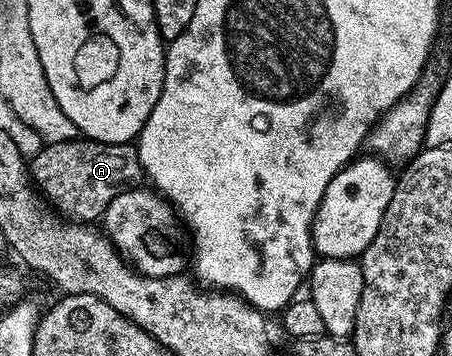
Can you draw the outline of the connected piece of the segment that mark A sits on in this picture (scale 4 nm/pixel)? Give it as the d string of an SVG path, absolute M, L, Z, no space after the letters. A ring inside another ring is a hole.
M88 140L51 142L32 158L29 171L34 185L52 203L58 214L82 224L93 224L104 215L107 204L142 181L143 171L132 145Z

